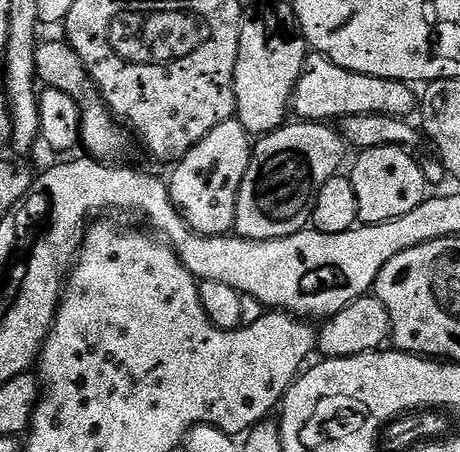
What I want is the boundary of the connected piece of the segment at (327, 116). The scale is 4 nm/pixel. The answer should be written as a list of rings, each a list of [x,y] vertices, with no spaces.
[[[312,52],[305,64],[303,74],[295,88],[293,113],[296,118],[307,123],[335,123],[347,116],[386,115],[410,118],[410,113],[417,109],[417,93],[406,81],[386,81],[373,75],[361,75],[345,67],[337,67],[321,53]]]

